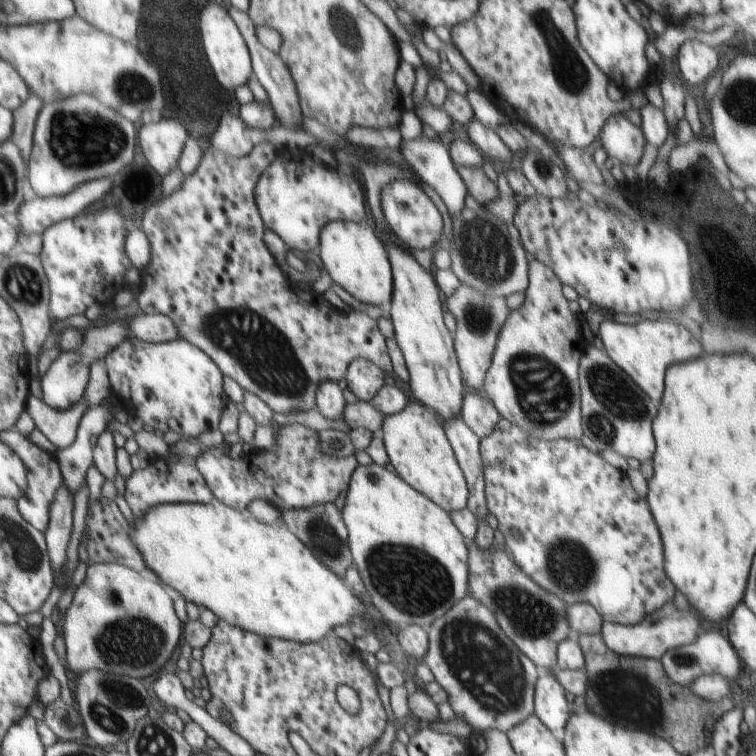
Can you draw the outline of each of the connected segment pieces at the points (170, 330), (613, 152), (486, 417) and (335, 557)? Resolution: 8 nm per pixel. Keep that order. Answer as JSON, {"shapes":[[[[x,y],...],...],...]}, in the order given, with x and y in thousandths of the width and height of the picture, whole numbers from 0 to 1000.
{"shapes":[[[[185,413],[169,421],[175,430],[173,447],[183,446],[197,454],[221,454],[238,447],[233,430],[224,418]]],[[[821,144],[799,164],[791,185],[804,208],[833,220],[847,214],[852,193],[857,190],[848,167],[835,160]]],[[[627,516],[616,522],[610,552],[634,581],[644,578],[663,554],[651,530]]],[[[440,664],[415,668],[403,673],[373,676],[372,683],[377,694],[421,735],[422,741],[426,741],[431,749],[437,746],[437,751],[442,751],[442,754],[447,751],[447,757],[442,757],[442,759],[455,765],[458,751],[463,751],[463,746],[466,746],[467,735],[462,724],[462,709],[452,679]]]]}

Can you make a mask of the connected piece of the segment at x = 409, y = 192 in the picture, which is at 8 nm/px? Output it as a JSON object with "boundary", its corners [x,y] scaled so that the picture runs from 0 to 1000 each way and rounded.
{"boundary":[[[525,237],[507,247],[505,280],[520,308],[538,325],[548,331],[566,331],[582,315],[586,315],[587,294],[585,283],[574,272],[574,267],[540,237]]]}

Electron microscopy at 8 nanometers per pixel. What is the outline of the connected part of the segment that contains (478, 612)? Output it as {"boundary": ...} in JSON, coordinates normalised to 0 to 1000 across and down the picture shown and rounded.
{"boundary":[[[618,783],[616,794],[598,804],[590,815],[583,815],[563,832],[567,841],[567,856],[560,876],[569,884],[579,903],[593,919],[591,927],[606,950],[611,950],[628,968],[657,966],[665,970],[677,967],[689,955],[709,940],[709,907],[716,888],[664,833],[653,810],[640,804],[636,795]]]}

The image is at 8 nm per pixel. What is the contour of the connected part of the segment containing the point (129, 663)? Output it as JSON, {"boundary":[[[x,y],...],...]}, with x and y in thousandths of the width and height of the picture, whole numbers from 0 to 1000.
{"boundary":[[[120,745],[112,769],[102,778],[85,823],[91,884],[103,894],[122,885],[193,897],[212,886],[241,841],[241,825],[230,810],[228,791],[209,770],[196,770],[190,761],[159,745]]]}

